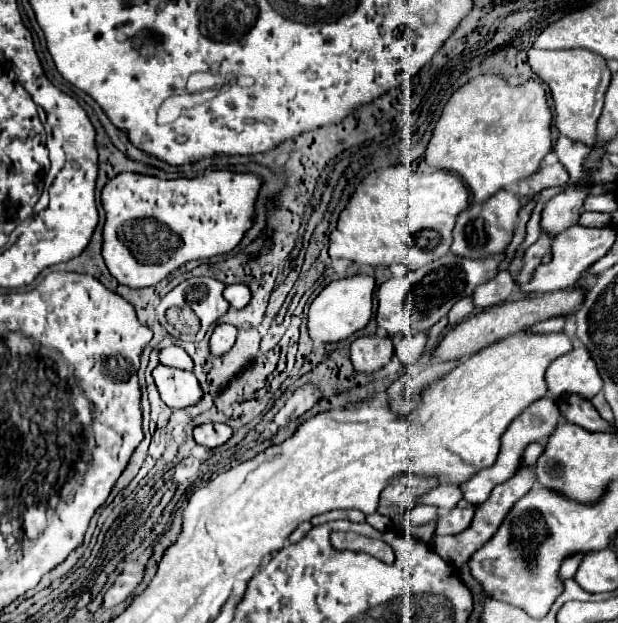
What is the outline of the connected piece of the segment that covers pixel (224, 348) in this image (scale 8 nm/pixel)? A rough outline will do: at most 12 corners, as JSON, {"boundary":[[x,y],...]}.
{"boundary":[[217,325],[209,349],[221,357],[233,347],[237,329]]}

